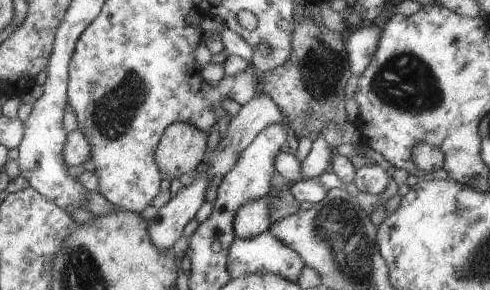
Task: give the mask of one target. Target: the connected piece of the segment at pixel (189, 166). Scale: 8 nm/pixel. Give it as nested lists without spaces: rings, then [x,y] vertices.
[[[170,123],[154,151],[154,160],[160,174],[170,180],[192,174],[203,159],[207,148],[206,139],[207,134],[192,127],[190,123]]]

